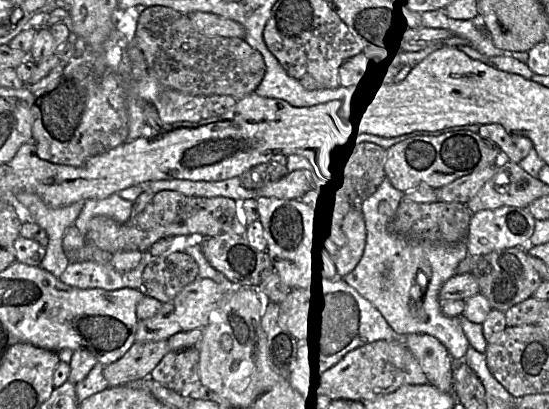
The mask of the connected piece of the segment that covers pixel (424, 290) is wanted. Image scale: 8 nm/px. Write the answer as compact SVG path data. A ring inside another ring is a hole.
M385 179L377 191L362 203L362 212L366 224L367 238L364 256L352 271L352 285L381 312L388 324L398 334L426 333L442 343L454 361L464 360L470 343L462 329L458 317L448 317L442 313L442 301L439 293L443 284L456 274L458 264L468 256L466 243L455 245L425 245L404 239L392 230L396 211L407 192L394 187Z

